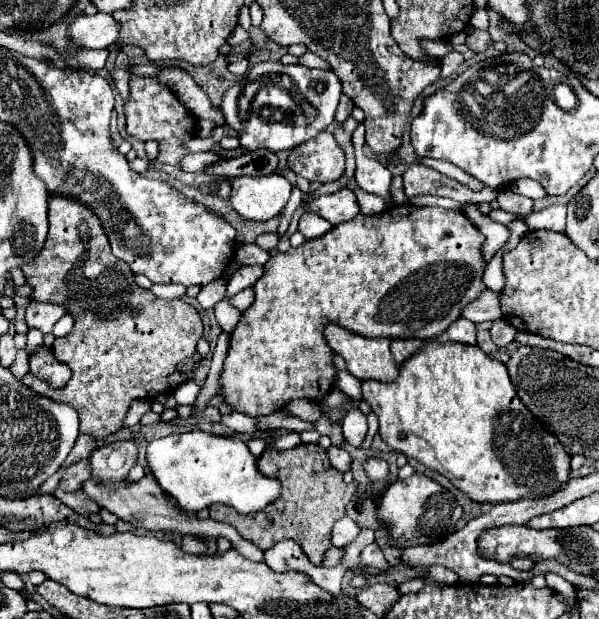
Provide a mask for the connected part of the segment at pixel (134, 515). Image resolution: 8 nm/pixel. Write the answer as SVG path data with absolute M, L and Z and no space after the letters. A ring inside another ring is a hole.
M115 441L111 445L105 445L105 447L99 447L95 449L91 455L89 455L89 461L91 461L91 467L93 467L93 479L89 479L89 483L85 483L85 493L91 497L91 499L97 499L97 503L101 503L103 509L115 513L119 519L131 523L133 527L141 527L141 529L147 529L147 531L165 531L165 533L171 533L171 535L191 535L191 537L197 537L197 539L219 539L219 537L225 537L231 541L233 549L237 553L241 553L243 557L251 559L251 561L263 561L263 551L245 541L233 525L229 523L219 523L219 521L213 521L213 519L197 519L197 517L189 517L185 515L179 507L175 507L171 503L171 497L161 491L161 487L155 483L155 481L139 481L139 483L131 483L131 485L125 485L125 475L129 473L129 469L137 463L137 445L133 441Z

